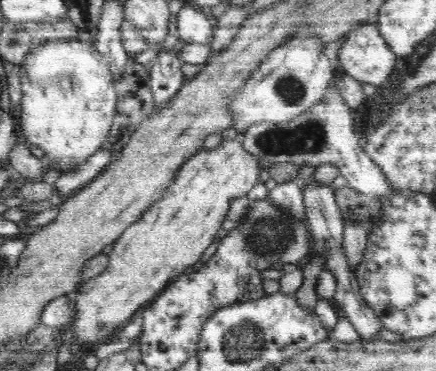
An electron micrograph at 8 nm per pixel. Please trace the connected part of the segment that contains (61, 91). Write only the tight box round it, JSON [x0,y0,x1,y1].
[17,39,117,171]

